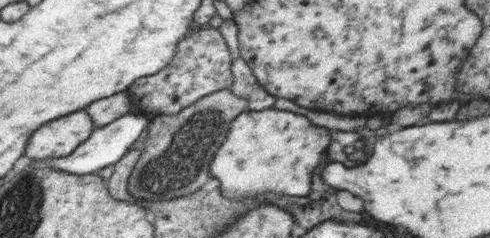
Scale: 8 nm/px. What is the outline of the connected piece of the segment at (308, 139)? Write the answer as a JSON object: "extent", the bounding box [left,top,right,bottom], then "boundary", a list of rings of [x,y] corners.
{"extent":[211,108,330,198],"boundary":[[[267,108],[266,110],[246,110],[244,113],[240,113],[238,117],[232,122],[230,129],[228,129],[227,137],[222,141],[222,148],[220,148],[220,154],[215,154],[214,160],[212,160],[211,174],[215,176],[216,180],[220,181],[219,189],[222,190],[222,194],[226,198],[248,198],[248,196],[254,196],[254,194],[262,194],[262,192],[278,192],[278,194],[284,194],[284,196],[306,196],[310,192],[310,180],[312,180],[312,171],[320,164],[320,158],[324,157],[324,150],[330,146],[330,129],[316,128],[314,124],[310,124],[310,120],[306,116],[300,116],[298,113],[292,111],[285,111],[275,108]]]}

